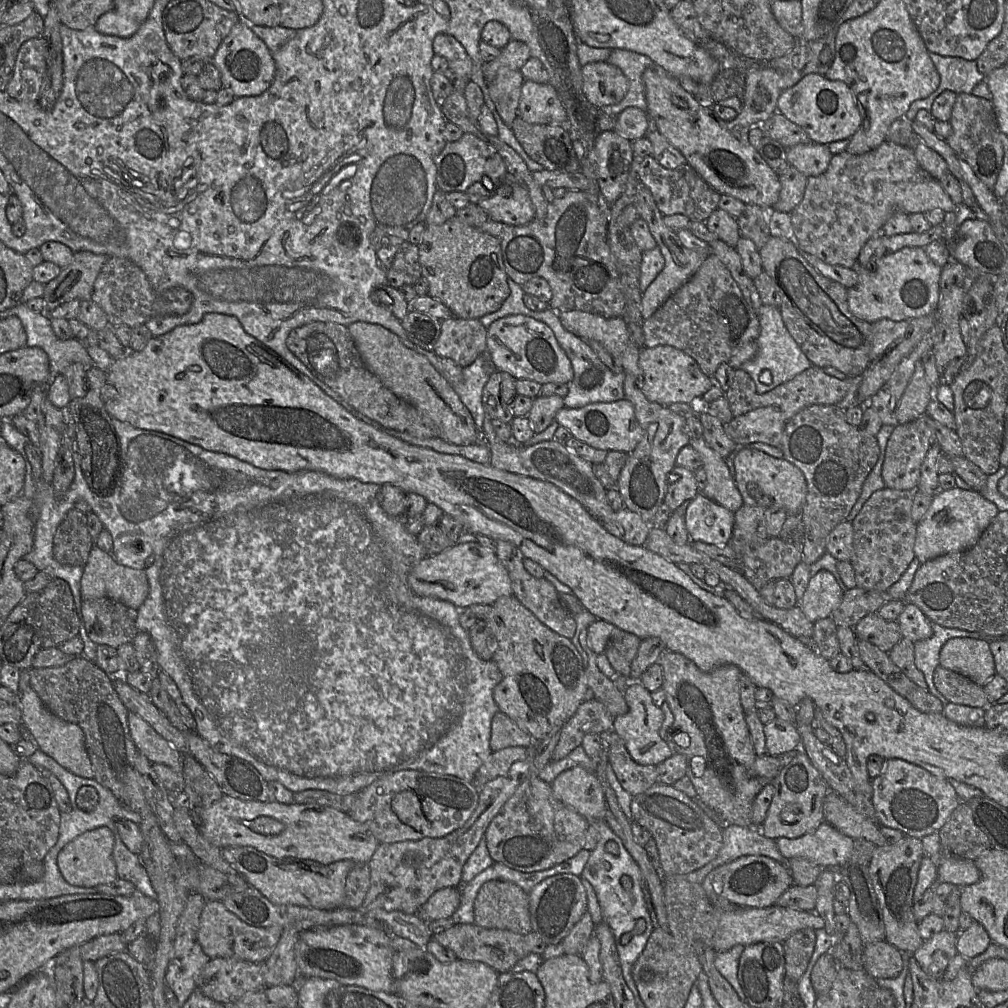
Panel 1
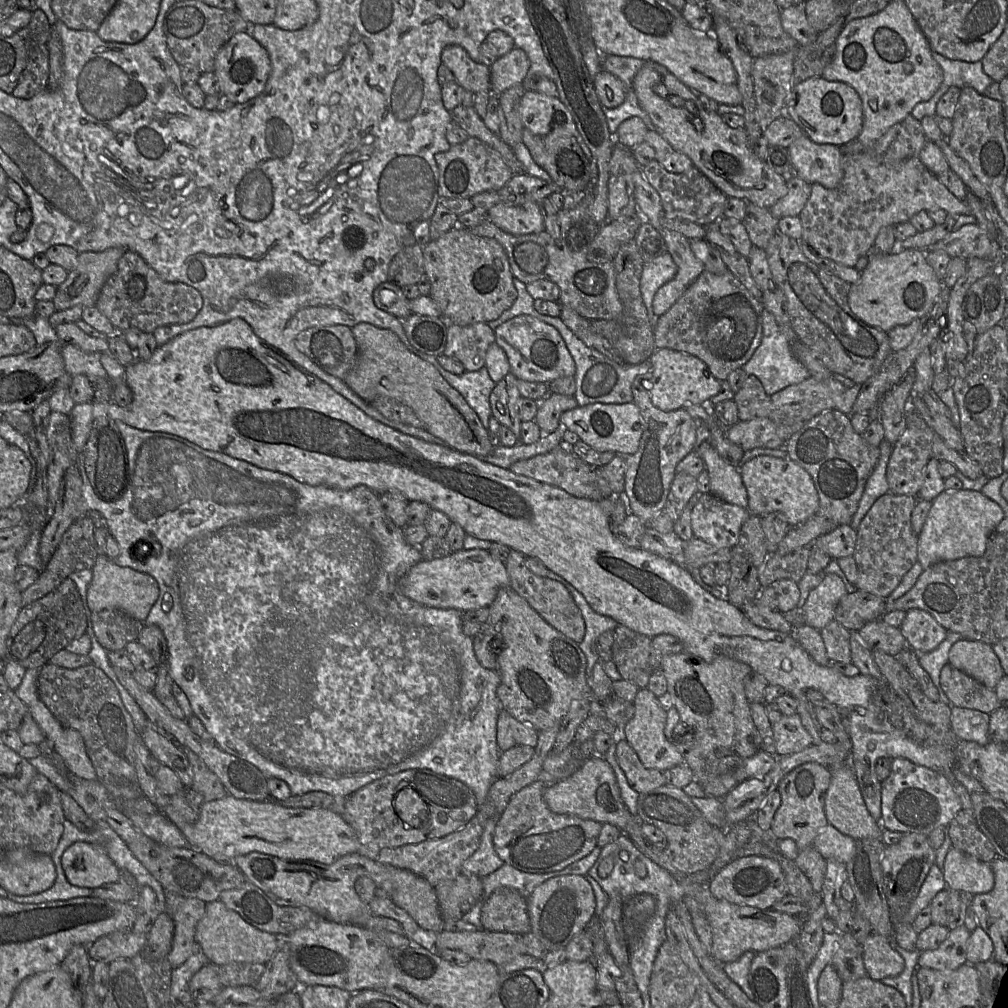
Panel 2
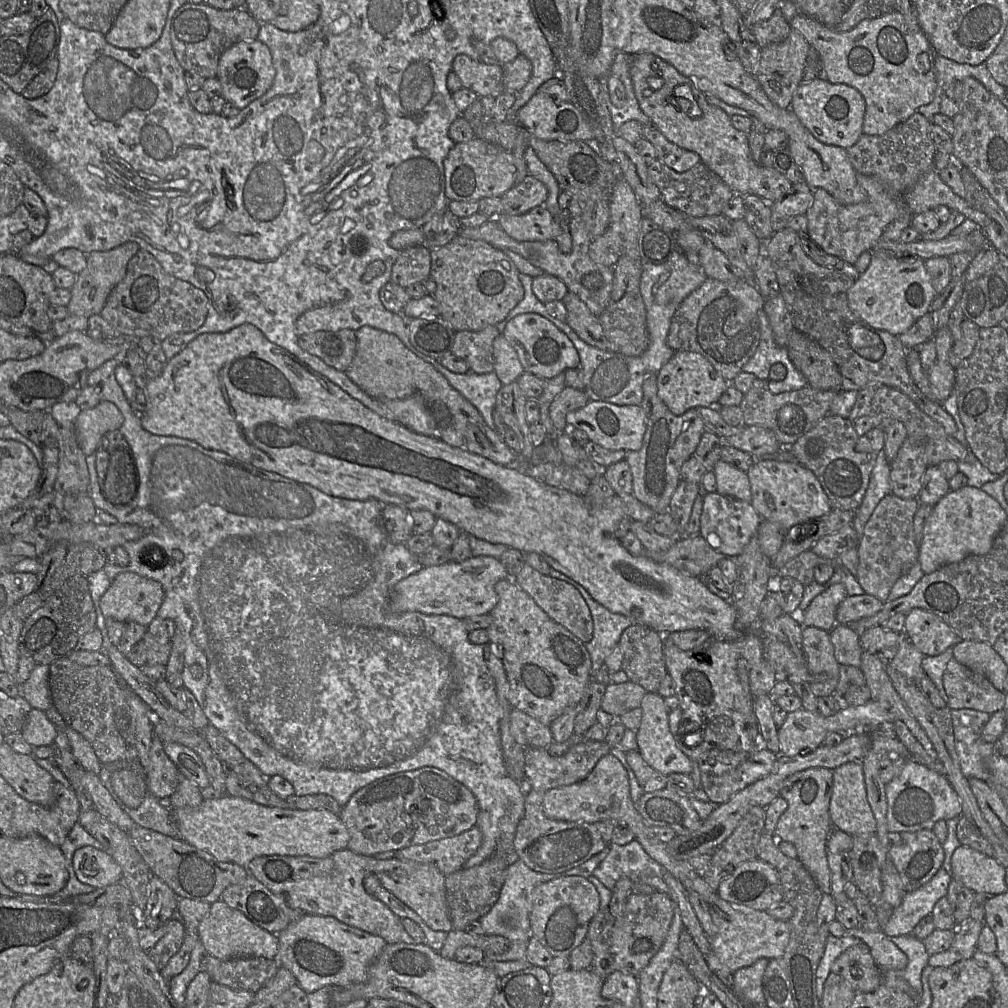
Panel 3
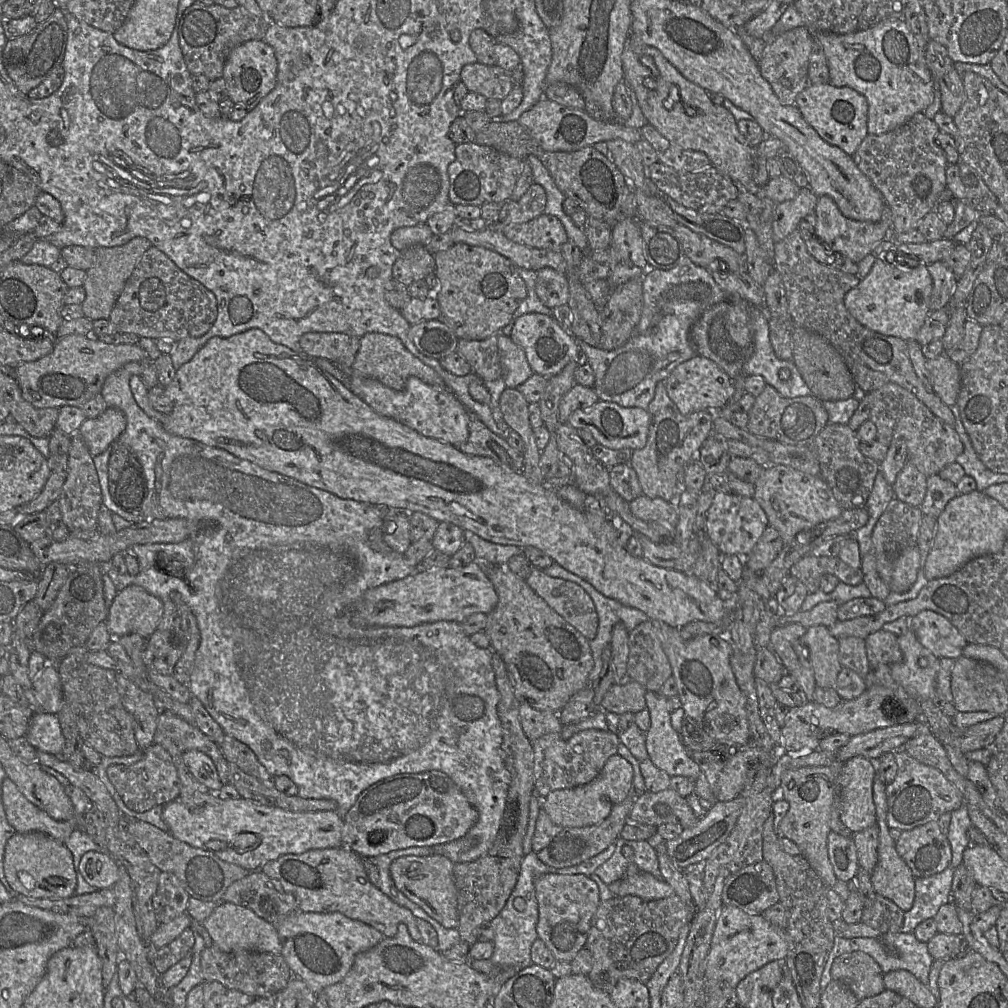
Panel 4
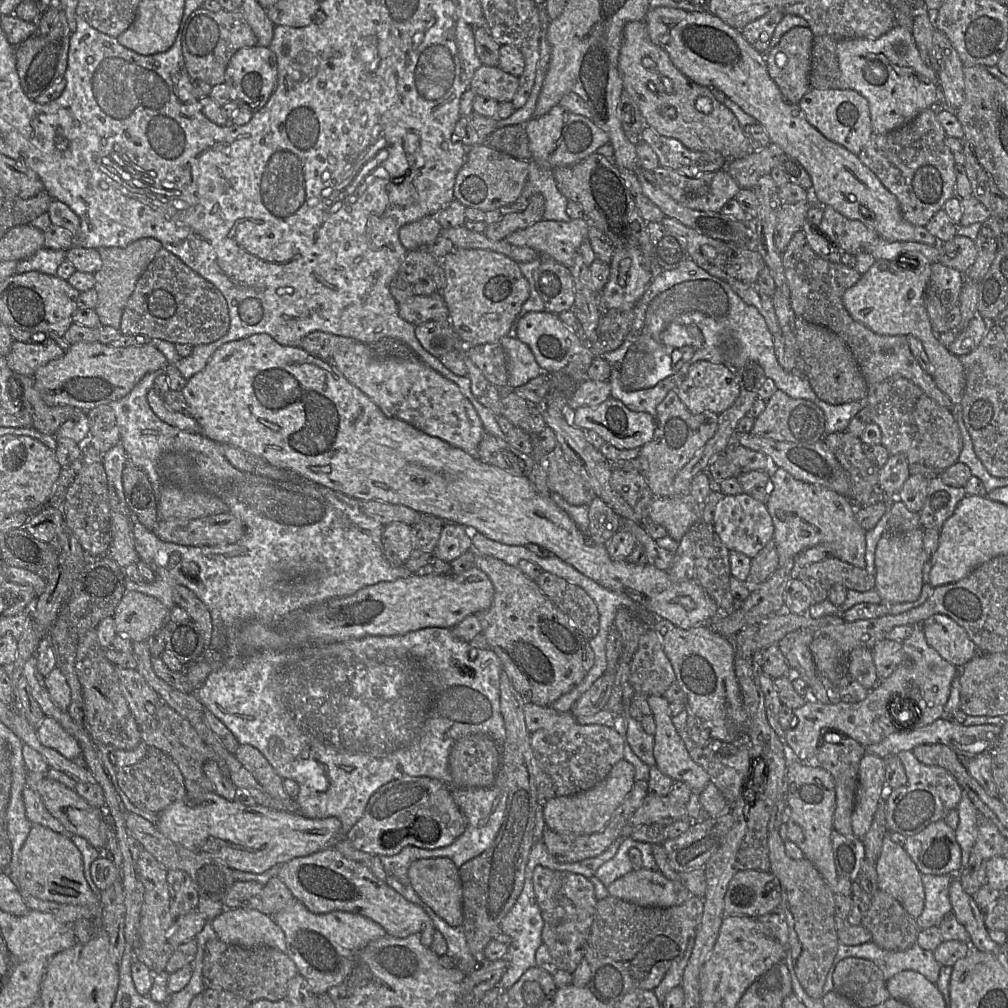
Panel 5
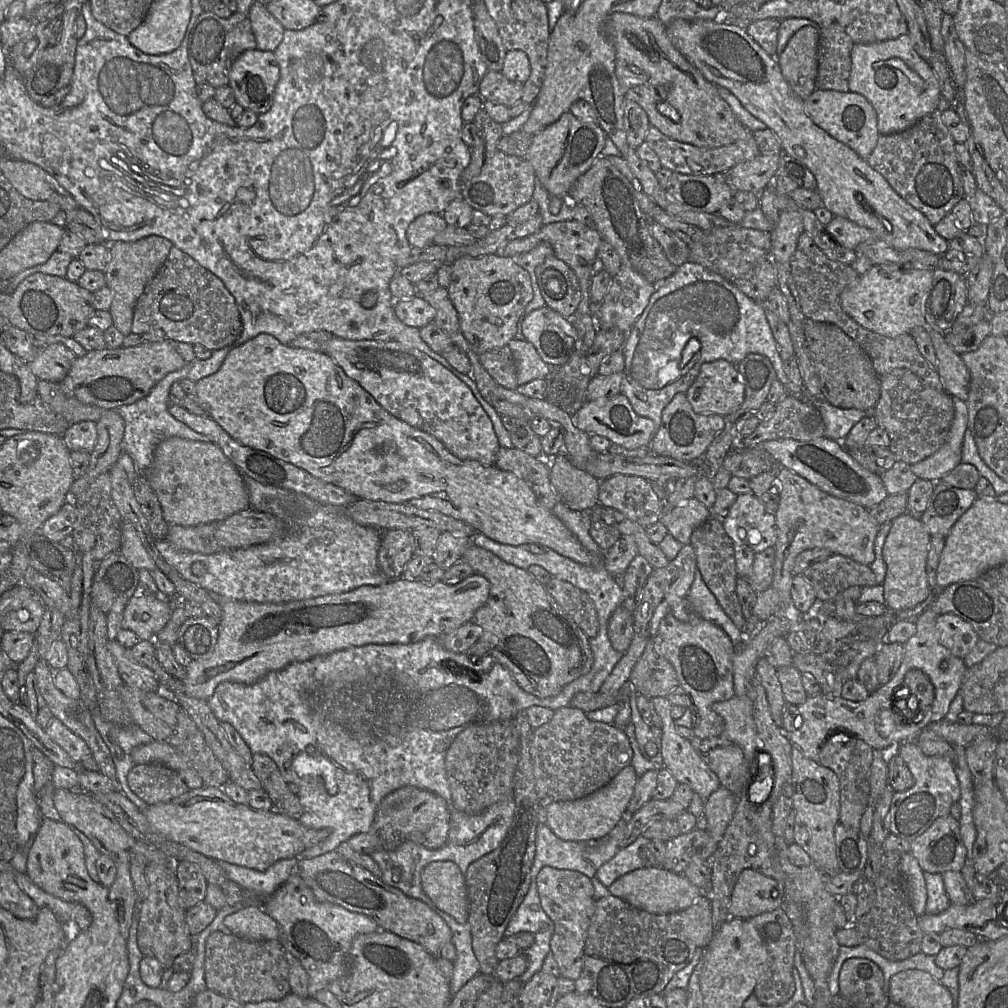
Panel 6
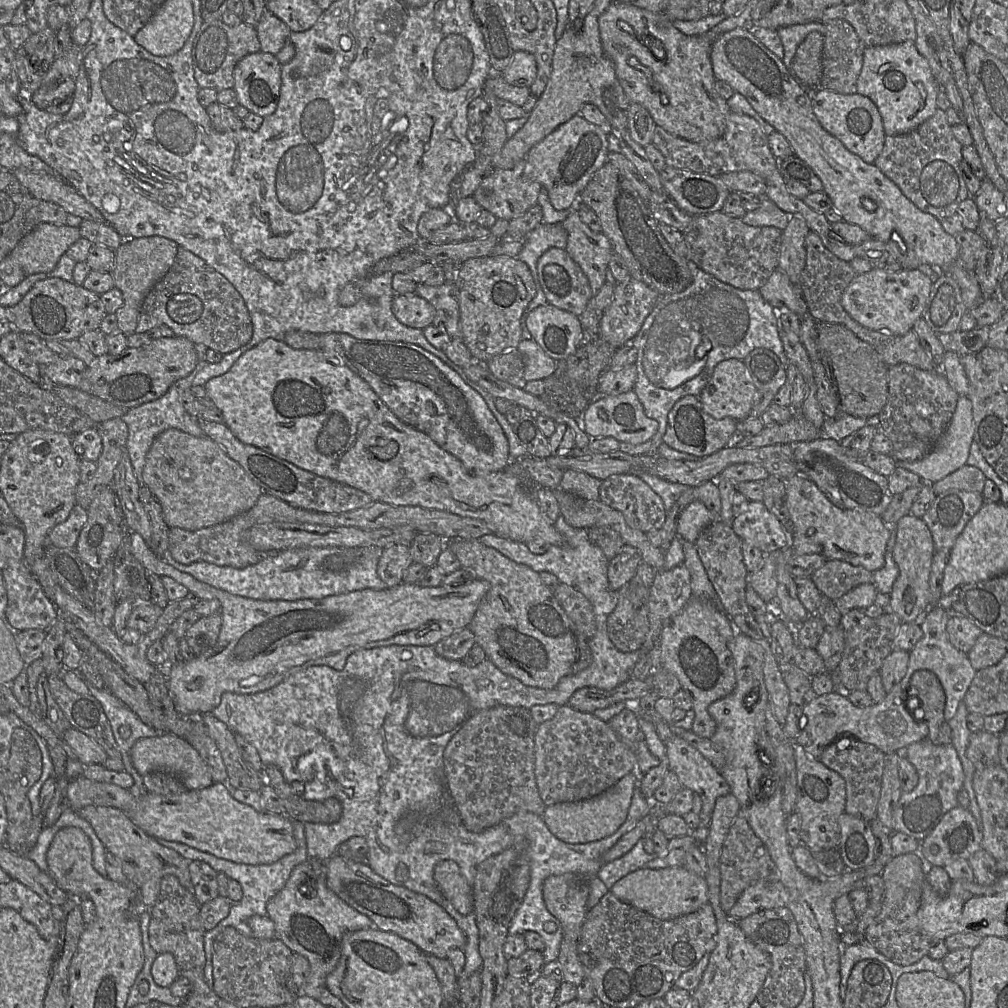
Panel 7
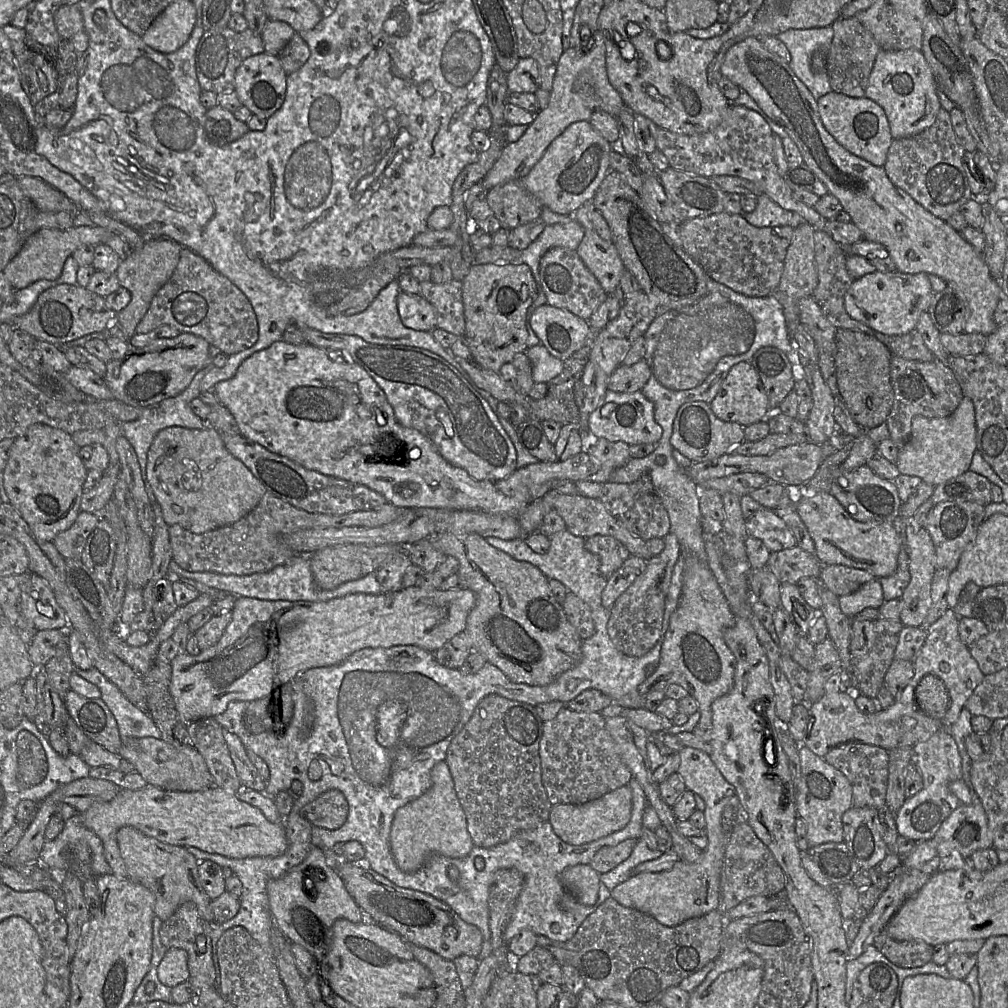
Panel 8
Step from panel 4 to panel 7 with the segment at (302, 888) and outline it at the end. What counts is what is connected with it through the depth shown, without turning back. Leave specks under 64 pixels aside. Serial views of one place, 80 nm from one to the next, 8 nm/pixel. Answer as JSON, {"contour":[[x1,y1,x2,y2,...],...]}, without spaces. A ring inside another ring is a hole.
{"contour":[[333,855,325,862,327,869,327,886,339,898,358,912,365,914,373,922,374,927,397,934,416,945,424,954,446,958,449,950,463,949,467,942,465,933,459,928,456,921,437,903,423,894,413,892,405,887,394,885,375,873,369,866,368,859,364,863]]}

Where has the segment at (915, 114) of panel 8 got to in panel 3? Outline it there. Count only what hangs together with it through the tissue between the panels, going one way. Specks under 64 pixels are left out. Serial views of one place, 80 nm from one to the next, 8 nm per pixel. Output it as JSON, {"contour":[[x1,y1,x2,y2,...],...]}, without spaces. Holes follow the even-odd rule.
{"contour":[[893,11,889,14,886,14,882,17,864,20,858,23,853,29,847,32,837,32,834,28,825,26,820,22,816,21,813,18,810,18,802,13,795,15,790,21,789,25,792,30,798,31,808,42,809,46,815,50,820,56,822,65,823,65,823,75,819,77,820,79,825,79,831,84,845,84,850,87,856,89,865,100,865,115,863,121,863,134,871,135,871,136,880,136,896,127,897,125,906,121,913,114,918,113,918,109,922,106,925,106,932,102,934,98,934,92,936,89,936,74,935,74,935,65,934,65,934,57,938,55,934,52,931,47,928,39,925,34,922,32,920,26,917,21,911,21,910,19,906,19,903,14,899,11]]}

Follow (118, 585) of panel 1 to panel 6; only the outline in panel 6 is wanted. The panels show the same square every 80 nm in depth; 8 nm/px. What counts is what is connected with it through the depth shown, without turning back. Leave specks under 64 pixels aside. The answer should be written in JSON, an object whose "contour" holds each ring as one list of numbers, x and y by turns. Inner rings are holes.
{"contour":[[137,593,125,605,122,628,132,630,141,641,153,640,171,618,169,600]]}

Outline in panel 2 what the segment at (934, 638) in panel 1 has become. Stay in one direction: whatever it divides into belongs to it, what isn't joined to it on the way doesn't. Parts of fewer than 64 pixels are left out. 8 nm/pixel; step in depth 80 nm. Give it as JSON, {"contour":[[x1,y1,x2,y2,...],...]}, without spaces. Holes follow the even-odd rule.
{"contour":[[948,632,945,640,935,650,927,653,916,653,920,666,928,673,937,688,939,700,949,706,952,705,950,705,950,701,941,688,940,672,942,667,948,663,951,647,961,639,963,639,961,634]]}

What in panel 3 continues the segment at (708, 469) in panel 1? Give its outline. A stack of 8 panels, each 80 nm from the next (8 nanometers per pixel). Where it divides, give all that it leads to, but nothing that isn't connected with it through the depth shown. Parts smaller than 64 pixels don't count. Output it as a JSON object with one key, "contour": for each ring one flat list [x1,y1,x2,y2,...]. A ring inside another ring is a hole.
{"contour":[[722,459,715,464,712,472,716,477,717,493,751,503,752,493,747,473]]}

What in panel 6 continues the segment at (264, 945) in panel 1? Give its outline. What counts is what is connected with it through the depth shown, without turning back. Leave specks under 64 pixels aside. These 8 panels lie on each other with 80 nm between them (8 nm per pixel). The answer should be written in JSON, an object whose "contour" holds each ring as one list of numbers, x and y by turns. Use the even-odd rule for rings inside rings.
{"contour":[[246,904,239,911,226,916,223,924,230,932,238,937,253,941,279,940,280,929,277,922,271,918,258,904]]}

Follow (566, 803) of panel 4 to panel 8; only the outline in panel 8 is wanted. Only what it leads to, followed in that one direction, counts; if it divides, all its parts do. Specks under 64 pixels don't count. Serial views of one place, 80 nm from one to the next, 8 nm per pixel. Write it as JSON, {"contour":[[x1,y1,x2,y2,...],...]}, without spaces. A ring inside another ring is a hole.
{"contour":[[625,785,585,804,553,805,548,822,562,841,579,846,622,830,631,819,632,806,632,790]]}

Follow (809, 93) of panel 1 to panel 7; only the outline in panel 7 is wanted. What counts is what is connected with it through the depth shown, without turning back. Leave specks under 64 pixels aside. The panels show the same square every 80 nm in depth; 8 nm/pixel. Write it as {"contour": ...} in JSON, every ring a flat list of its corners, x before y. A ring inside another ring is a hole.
{"contour":[[817,90,811,96,813,112,821,126,853,154,874,164,884,147,886,134,876,105,861,94,840,94,831,90]]}

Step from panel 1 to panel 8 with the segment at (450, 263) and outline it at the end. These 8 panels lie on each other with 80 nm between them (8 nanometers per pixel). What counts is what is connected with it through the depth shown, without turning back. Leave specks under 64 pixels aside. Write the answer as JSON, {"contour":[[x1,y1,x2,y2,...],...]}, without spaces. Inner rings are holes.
{"contour":[[523,262,473,263,462,280,465,333,471,357,481,366,499,374,503,364,512,361,518,353,525,353,528,339,526,328,527,310,537,298,536,281,531,268]]}

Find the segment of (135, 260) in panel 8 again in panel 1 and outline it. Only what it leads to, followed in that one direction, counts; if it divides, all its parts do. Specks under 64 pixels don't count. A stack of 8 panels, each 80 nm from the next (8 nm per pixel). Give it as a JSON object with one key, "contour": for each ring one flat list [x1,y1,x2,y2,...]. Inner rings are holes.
{"contour":[[89,251,75,252,72,262,67,267,62,268,55,279,45,284,42,296,46,304,45,313,49,314,57,306,71,300,91,299,95,280,109,258,108,255,95,254]]}

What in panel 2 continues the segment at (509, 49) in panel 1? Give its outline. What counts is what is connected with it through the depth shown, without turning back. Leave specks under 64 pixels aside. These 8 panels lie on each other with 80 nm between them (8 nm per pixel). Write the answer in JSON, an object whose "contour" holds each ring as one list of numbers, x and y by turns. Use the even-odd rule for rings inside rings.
{"contour":[[514,47,507,54,498,57,490,65,491,93,499,96,506,89,516,84,522,84,529,69,528,56,518,47]]}

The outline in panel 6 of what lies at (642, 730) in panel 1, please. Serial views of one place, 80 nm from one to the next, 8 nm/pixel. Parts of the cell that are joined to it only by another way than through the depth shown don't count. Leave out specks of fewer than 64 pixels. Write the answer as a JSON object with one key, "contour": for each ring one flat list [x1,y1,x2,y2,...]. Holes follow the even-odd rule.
{"contour":[[654,697,651,702,662,721,661,754,663,767,672,774,678,784,689,786,705,802,713,792,721,787,718,777,691,746,690,742,678,734,671,715,673,705,667,697]]}

